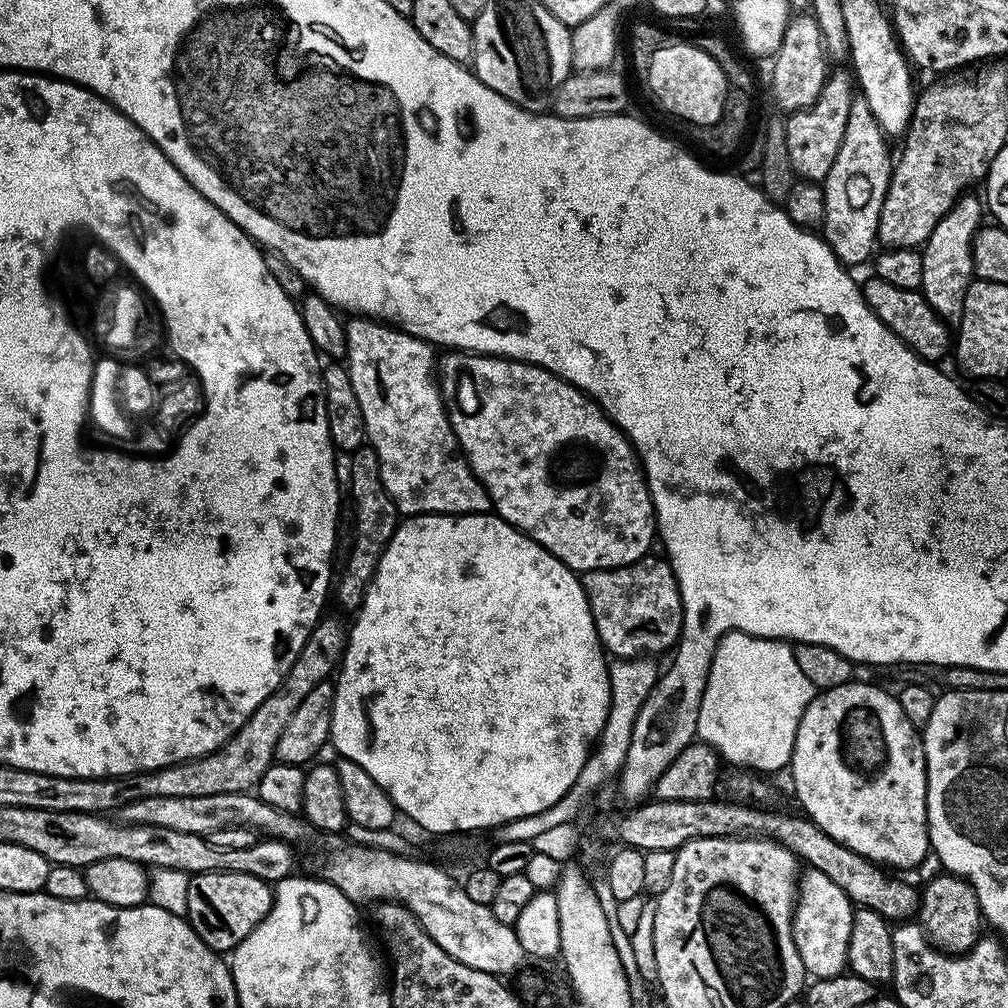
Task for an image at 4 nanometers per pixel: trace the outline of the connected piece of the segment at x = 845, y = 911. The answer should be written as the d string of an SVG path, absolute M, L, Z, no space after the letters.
M805 867L798 876L796 889L796 907L792 909L792 933L794 946L798 946L798 958L802 958L802 966L809 977L817 980L834 978L848 968L848 951L850 950L850 926L854 922L854 905L848 897L826 874Z

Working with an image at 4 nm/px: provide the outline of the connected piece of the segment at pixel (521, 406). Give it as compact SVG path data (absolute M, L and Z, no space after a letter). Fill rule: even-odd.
M452 350L441 355L438 383L459 451L472 467L472 473L480 479L480 485L487 490L495 515L538 542L577 574L595 568L621 568L649 555L651 540L657 536L658 529L644 469L640 467L640 458L628 437L612 423L592 397L537 364L507 360L505 356L486 356L483 352ZM520 424L524 424L524 432L502 430L502 426L512 428ZM520 440L524 440L524 462L520 464L520 460L516 460L498 466L494 462L496 454L518 454L520 458L520 452L510 450L510 446L520 444ZM538 484L550 484L550 490L556 492L556 498L552 498L556 504L550 506L550 512L548 506L540 506L540 502L536 502L540 500L540 496L534 494L540 492Z

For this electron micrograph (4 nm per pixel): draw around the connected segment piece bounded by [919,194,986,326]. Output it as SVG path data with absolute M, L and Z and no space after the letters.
M965 194L957 200L956 205L948 211L934 226L934 234L922 245L922 286L926 302L949 326L959 325L962 318L962 306L966 306L966 290L974 279L974 258L972 243L976 232L982 227L980 219L986 216L986 208L979 195Z

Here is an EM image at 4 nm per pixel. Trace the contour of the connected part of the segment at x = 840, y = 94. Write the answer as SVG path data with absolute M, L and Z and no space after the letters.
M833 71L822 86L822 94L818 94L818 102L806 110L791 113L784 120L786 150L799 179L822 182L830 174L834 158L838 158L838 146L842 146L846 118L850 118L850 106L854 99L854 84L849 77L848 80L842 73Z

